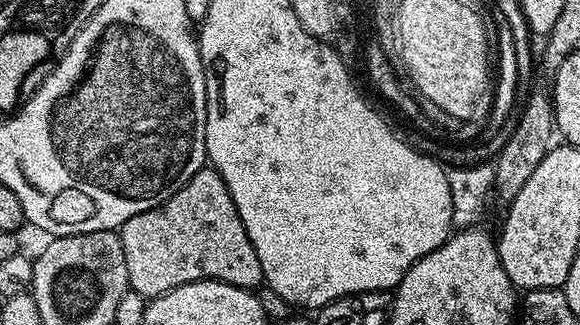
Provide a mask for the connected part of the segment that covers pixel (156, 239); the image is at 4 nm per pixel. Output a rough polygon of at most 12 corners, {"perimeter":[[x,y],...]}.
{"perimeter":[[223,177],[125,220],[127,285],[250,291],[261,260]]}

